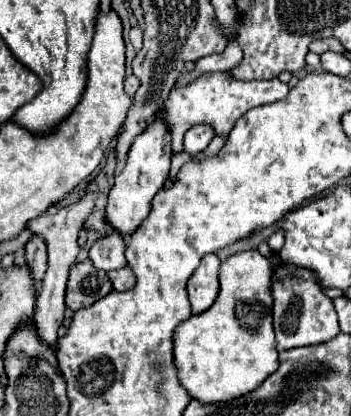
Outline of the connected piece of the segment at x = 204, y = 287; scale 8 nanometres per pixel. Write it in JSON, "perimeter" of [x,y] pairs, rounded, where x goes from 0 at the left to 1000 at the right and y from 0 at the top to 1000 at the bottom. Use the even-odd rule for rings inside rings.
{"perimeter":[[[595,608],[590,618],[578,618],[561,651],[533,675],[533,709],[556,757],[590,748],[618,714],[618,700],[624,700],[618,647],[624,647],[624,623],[618,613]]]}

